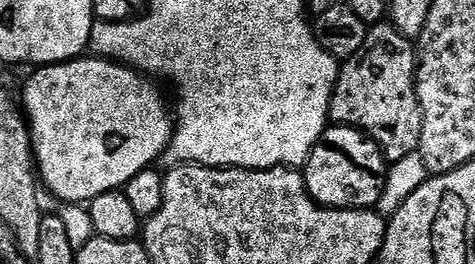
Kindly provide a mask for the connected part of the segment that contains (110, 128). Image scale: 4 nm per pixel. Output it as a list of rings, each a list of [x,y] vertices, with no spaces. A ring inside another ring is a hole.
[[[79,58],[77,60],[65,60],[62,64],[43,64],[35,67],[30,76],[30,81],[26,84],[24,92],[24,115],[30,126],[30,140],[34,144],[34,158],[36,161],[36,171],[41,183],[54,196],[59,196],[62,200],[67,200],[70,206],[82,206],[87,202],[95,200],[100,194],[105,192],[117,192],[125,189],[126,184],[140,170],[157,165],[166,155],[166,148],[170,145],[170,140],[174,137],[175,117],[172,115],[172,108],[162,101],[162,92],[153,79],[147,78],[143,73],[134,71],[124,64],[115,64],[112,60],[101,58]]]

